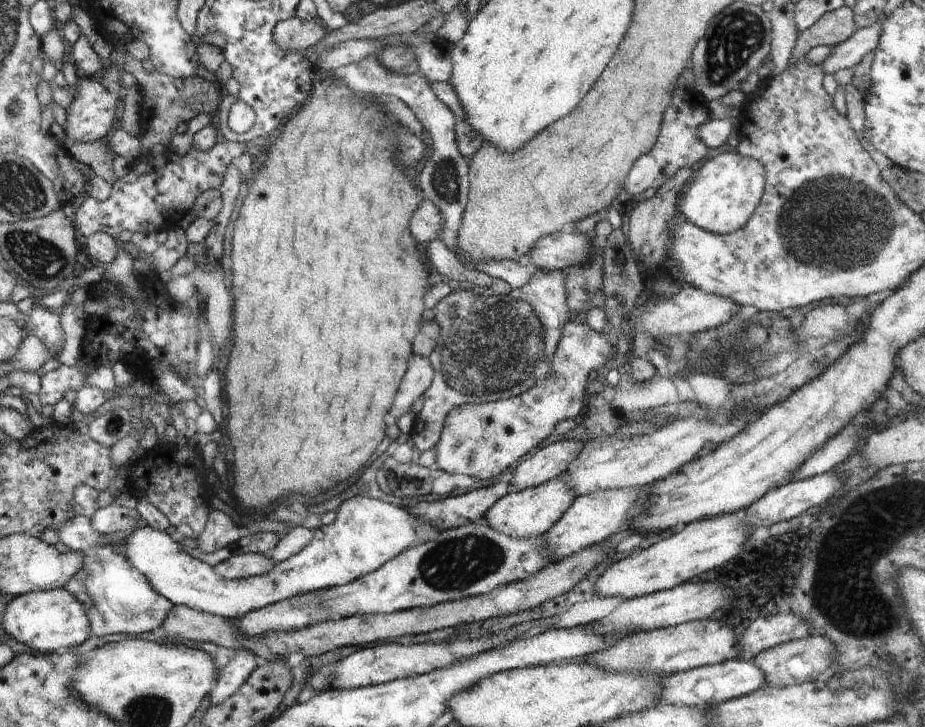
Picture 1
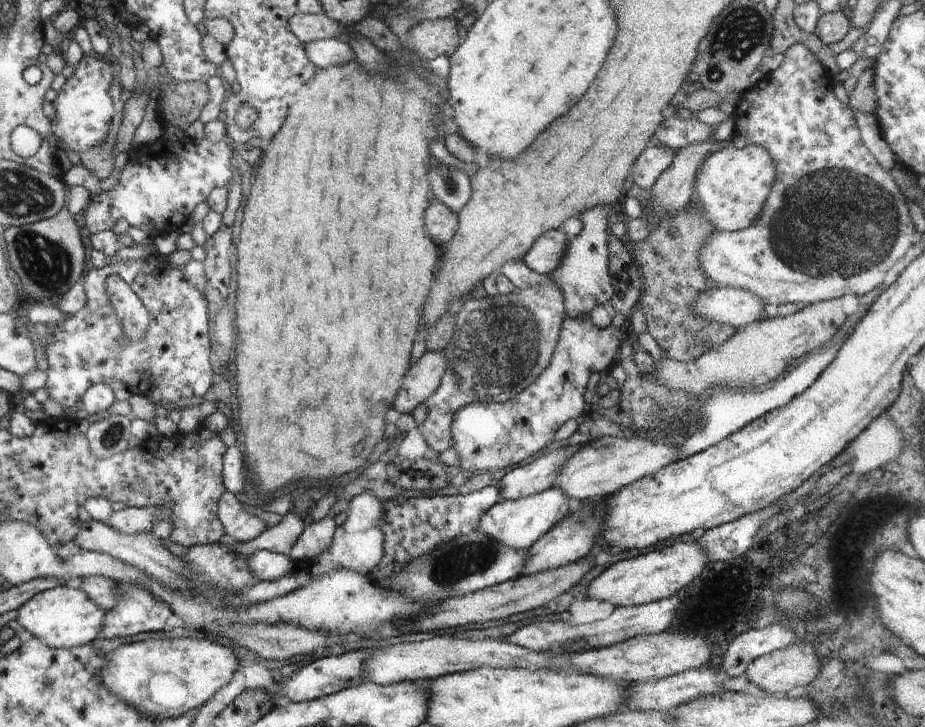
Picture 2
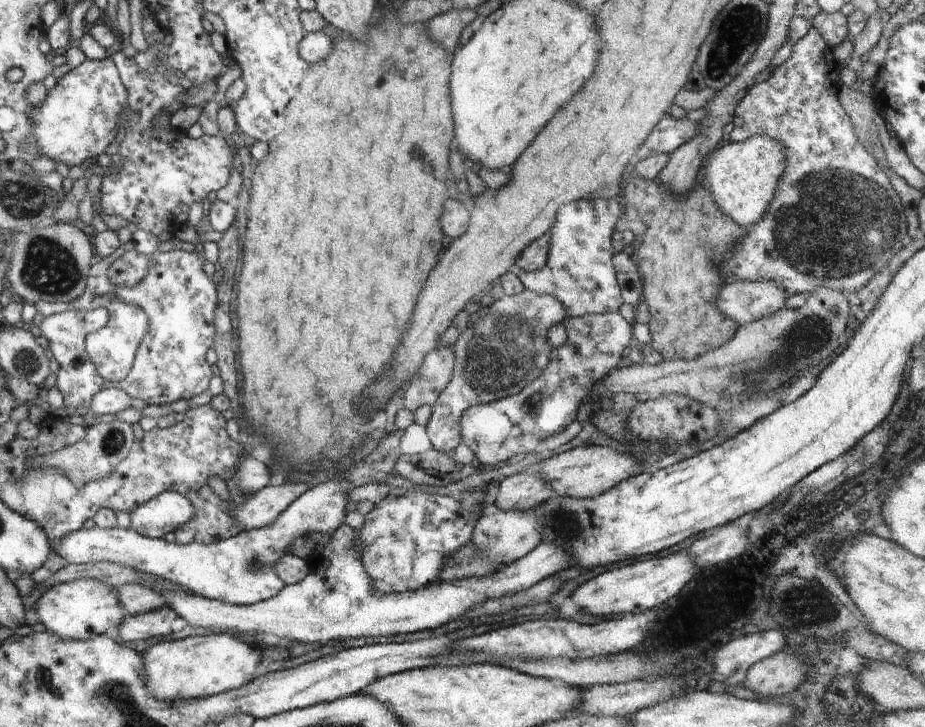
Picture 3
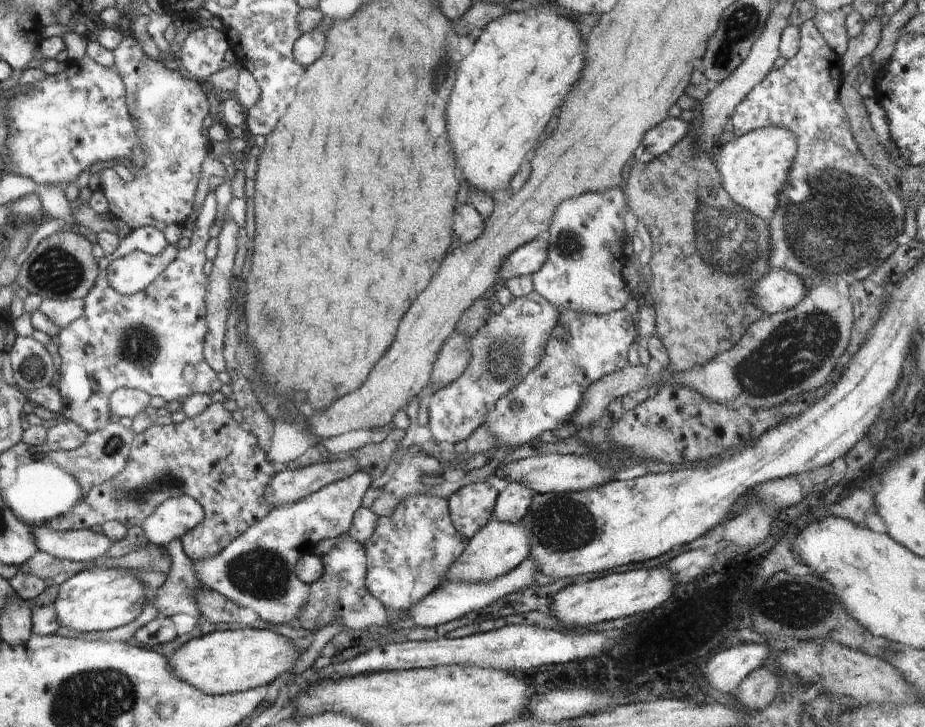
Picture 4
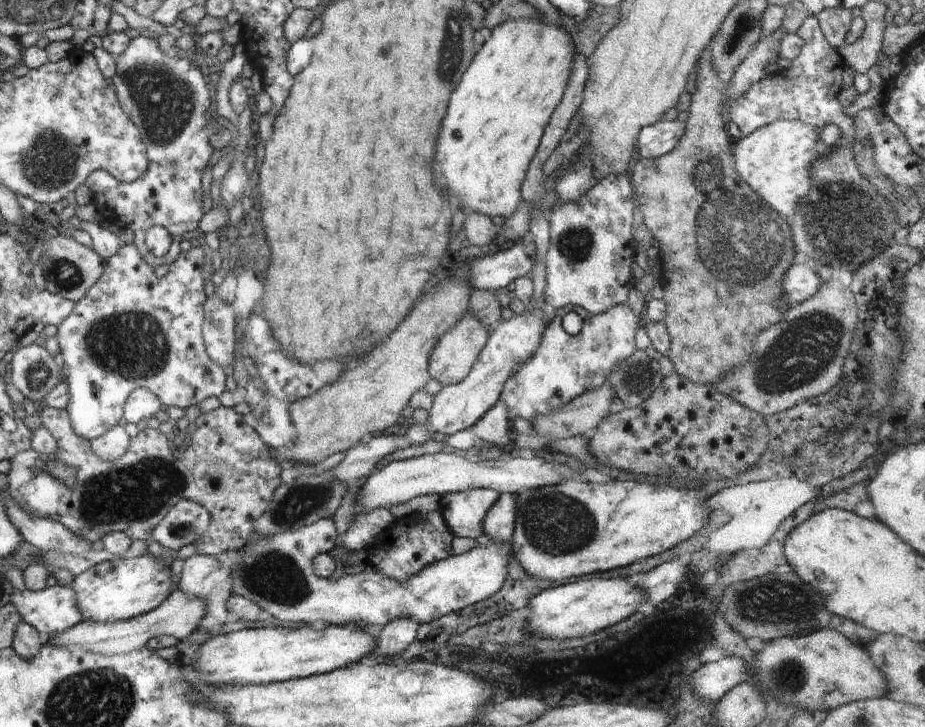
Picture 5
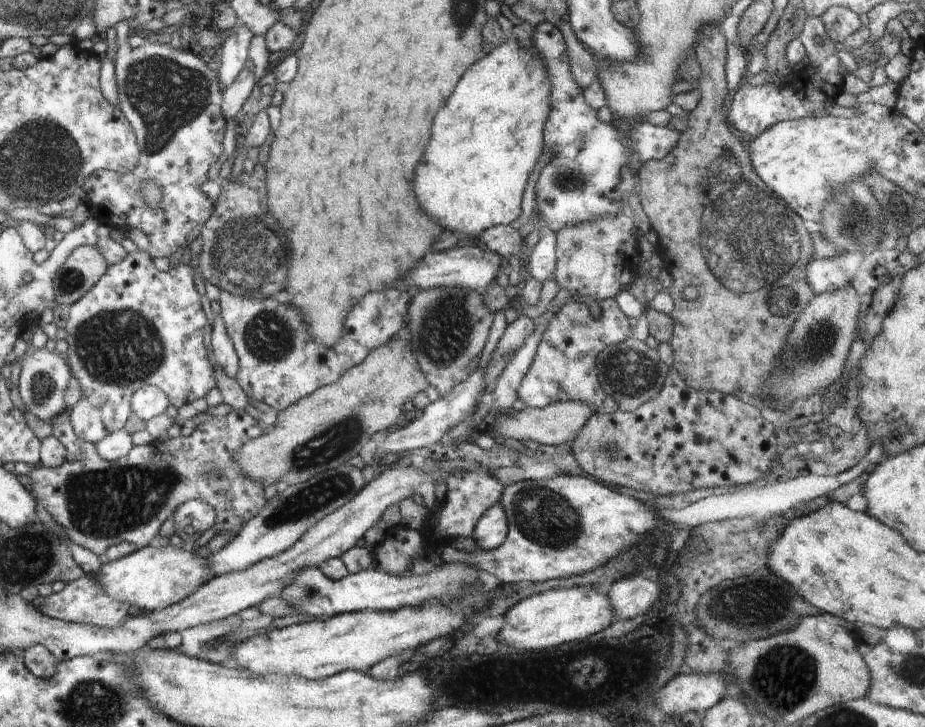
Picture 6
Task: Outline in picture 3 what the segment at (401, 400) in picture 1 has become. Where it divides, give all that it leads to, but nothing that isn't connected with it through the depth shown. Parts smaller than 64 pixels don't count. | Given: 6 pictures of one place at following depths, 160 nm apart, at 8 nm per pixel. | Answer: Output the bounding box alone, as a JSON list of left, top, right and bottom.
[404,346,455,412]

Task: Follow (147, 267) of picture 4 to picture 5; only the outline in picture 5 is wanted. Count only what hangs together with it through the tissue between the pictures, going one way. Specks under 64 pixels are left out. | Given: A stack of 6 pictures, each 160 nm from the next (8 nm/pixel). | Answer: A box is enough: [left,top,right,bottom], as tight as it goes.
[86,33,218,270]

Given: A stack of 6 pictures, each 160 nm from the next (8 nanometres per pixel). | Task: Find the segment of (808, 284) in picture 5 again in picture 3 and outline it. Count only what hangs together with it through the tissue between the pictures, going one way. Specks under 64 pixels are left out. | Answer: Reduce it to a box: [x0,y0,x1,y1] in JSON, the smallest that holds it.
[715,280,785,325]

